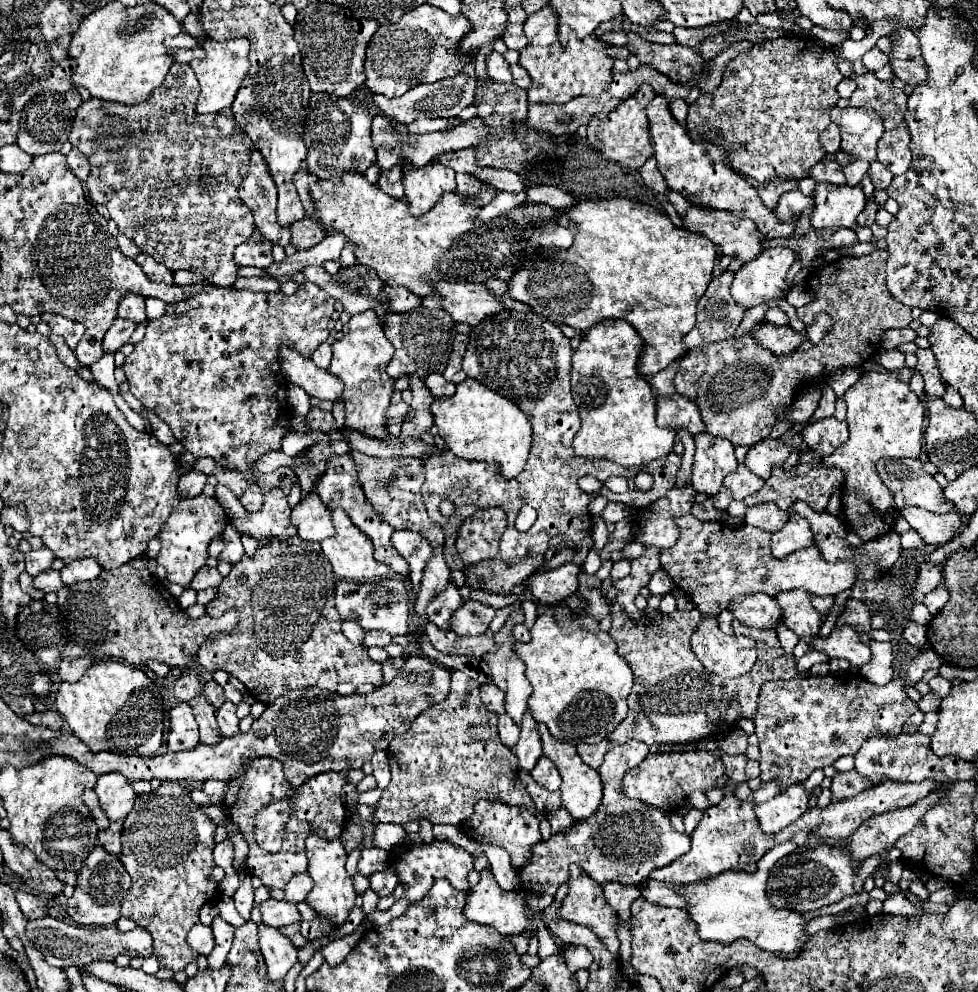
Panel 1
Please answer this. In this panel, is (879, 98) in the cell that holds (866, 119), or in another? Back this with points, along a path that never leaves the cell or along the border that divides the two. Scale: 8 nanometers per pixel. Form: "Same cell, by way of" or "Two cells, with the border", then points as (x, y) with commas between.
Two cells, with the border (850, 106), (873, 109), (874, 111), (877, 111), (880, 114), (880, 117), (883, 121), (884, 132), (882, 138), (878, 141), (877, 144), (877, 160)

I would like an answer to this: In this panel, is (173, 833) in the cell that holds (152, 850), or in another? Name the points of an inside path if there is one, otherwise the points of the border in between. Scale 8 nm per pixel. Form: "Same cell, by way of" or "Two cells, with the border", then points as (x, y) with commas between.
Same cell, by way of (165, 833)

